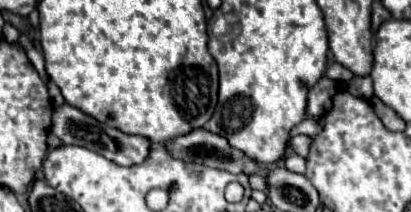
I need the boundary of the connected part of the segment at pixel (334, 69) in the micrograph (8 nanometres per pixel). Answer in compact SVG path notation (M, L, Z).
M335 62L335 64L331 64L331 66L327 68L325 76L327 76L327 78L331 78L331 80L335 80L335 82L343 82L343 84L345 84L345 82L349 82L349 80L353 78L353 74L351 74L345 66L341 66L341 64L337 64L337 62Z

